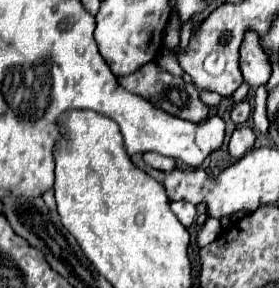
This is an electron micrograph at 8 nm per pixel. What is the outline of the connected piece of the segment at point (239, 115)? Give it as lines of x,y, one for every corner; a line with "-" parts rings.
240,101
240,103
236,103
234,107
232,107
232,111
230,111
230,121
234,123
234,125
244,125
246,123
246,119
250,117
250,103
248,101

